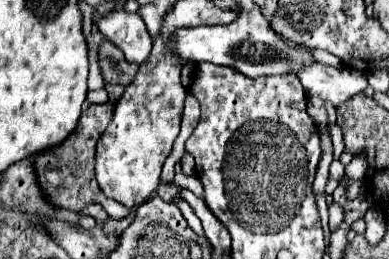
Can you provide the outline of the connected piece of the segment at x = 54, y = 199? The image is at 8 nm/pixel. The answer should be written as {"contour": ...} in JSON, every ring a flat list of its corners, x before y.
{"contour":[[104,103,104,105,88,105,82,111,80,123,76,127,76,131,56,149,50,149,38,157,34,157,34,169,36,169,36,181,40,183,40,187,44,189,44,197,48,197,46,201,58,209,70,209,70,211,84,211,86,205,90,203,100,203,104,207,104,211,108,213,108,217,114,219,122,219,126,215,130,215,130,209,114,203,112,199,104,197,98,189,96,177,94,177,94,153,96,153,96,143,100,139,100,133,108,127,110,119,112,119,112,103]]}

